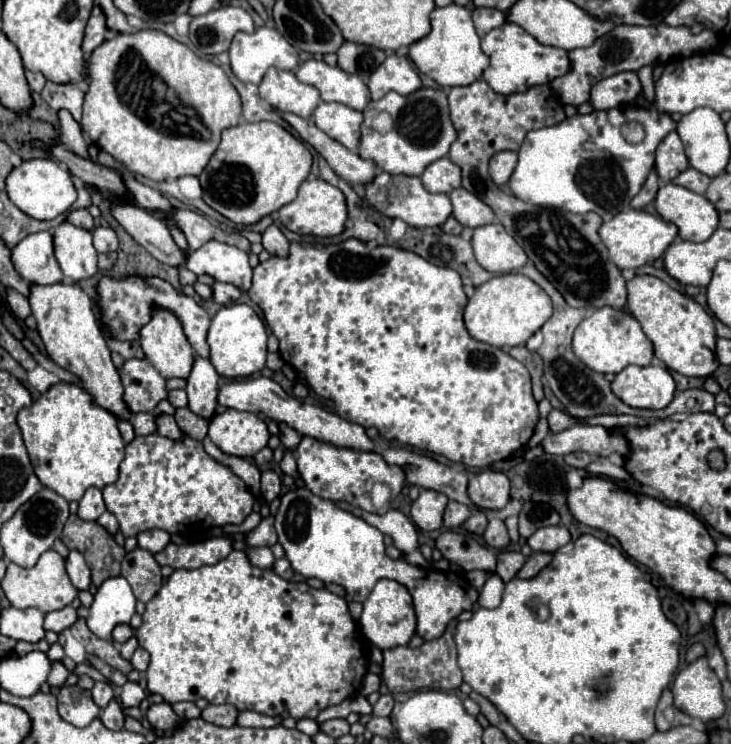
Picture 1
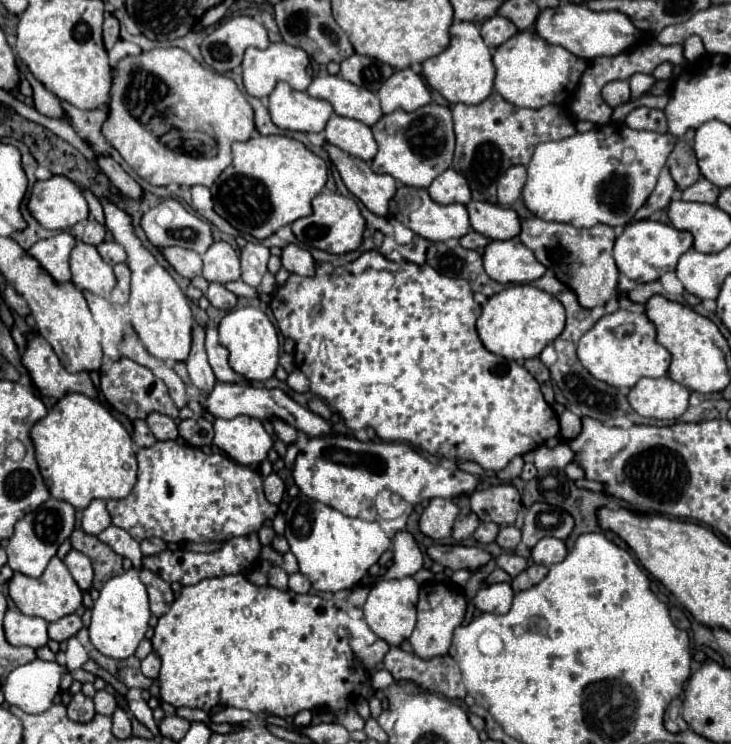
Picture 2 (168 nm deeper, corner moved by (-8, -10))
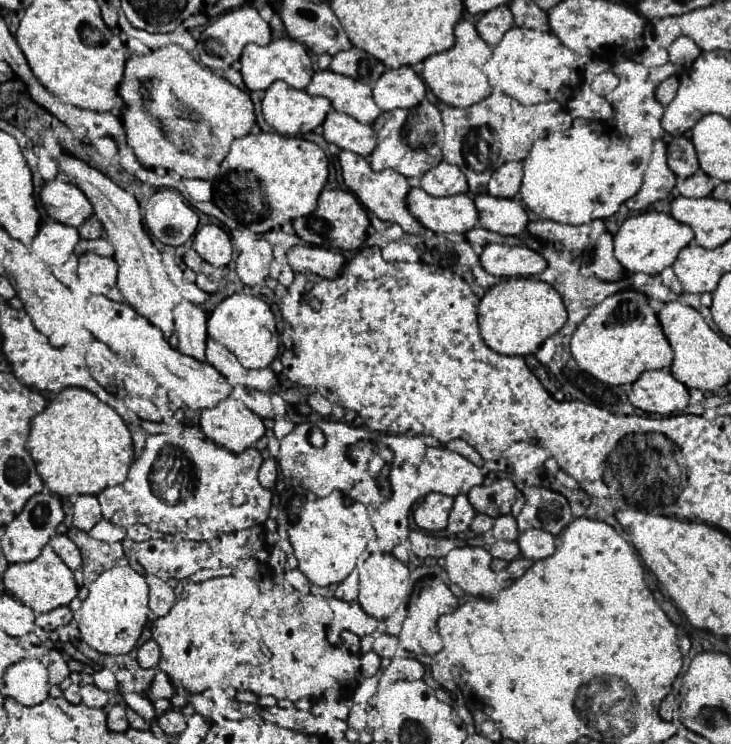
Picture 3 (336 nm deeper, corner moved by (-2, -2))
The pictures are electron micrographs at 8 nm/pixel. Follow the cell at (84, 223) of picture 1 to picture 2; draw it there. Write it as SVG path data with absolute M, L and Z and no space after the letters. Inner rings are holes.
M90 220L84 228L84 234L82 234L82 242L86 244L92 244L92 246L98 246L100 242L104 242L104 234L106 234L106 228L102 224L98 224L96 220Z

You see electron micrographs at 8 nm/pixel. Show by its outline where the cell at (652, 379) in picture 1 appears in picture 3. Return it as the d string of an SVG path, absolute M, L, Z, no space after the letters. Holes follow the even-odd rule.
M668 370L642 372L628 390L628 402L644 412L672 414L688 406L686 388Z

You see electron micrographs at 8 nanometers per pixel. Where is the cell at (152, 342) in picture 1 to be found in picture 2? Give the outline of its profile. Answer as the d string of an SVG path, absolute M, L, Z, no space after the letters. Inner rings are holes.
M100 198L100 204L104 208L104 226L112 232L114 240L124 246L128 254L128 268L132 272L132 282L130 282L130 300L128 300L128 312L132 326L142 340L144 348L160 358L172 358L172 360L186 360L190 354L190 342L192 342L192 312L188 298L182 294L180 286L176 280L170 276L170 272L158 264L158 260L144 248L140 238L134 234L132 226L132 216L126 214L122 208L112 204L108 198Z

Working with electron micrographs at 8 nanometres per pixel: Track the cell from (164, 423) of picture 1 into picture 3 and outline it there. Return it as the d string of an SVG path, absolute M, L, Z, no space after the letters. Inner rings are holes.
M130 398L130 400L126 400L126 404L128 404L130 410L136 412L138 418L150 420L150 422L162 422L160 410L150 400L146 400L146 398Z

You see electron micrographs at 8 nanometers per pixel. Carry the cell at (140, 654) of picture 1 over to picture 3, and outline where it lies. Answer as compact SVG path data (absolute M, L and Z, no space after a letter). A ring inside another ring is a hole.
M148 640L138 648L138 664L142 668L156 668L158 658L160 658L160 648L154 640Z

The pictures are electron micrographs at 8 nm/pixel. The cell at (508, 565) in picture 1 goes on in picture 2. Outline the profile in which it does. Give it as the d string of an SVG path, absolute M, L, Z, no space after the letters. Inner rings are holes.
M502 552L496 558L496 564L514 578L514 576L518 576L528 566L528 560L522 558L522 556L518 556L518 554L512 554L512 552Z

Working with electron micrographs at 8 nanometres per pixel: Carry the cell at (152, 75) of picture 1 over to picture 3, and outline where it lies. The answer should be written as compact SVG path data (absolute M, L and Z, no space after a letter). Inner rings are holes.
M168 44L164 48L150 50L140 56L128 56L116 90L118 90L120 102L122 102L120 122L124 126L126 144L142 168L166 168L166 170L176 172L178 176L208 180L216 174L218 164L224 158L224 154L228 152L232 138L246 134L254 122L254 110L252 110L248 94L244 90L236 88L226 78L218 76L216 72L212 72L206 66L192 60L192 56L182 46L176 46L176 44ZM168 108L200 108L200 116L206 116L206 122L200 122L200 130L190 132L190 130L186 130L186 120L168 122Z

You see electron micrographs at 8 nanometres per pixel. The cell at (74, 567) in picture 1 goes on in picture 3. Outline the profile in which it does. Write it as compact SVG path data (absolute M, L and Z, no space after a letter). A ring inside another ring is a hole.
M54 536L54 538L50 540L50 546L52 546L52 550L56 552L56 556L58 556L72 572L80 570L80 566L82 566L80 548L78 548L68 536Z

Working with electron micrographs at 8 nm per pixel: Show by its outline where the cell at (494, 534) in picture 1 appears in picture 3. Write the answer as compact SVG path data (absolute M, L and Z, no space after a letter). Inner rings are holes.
M510 514L496 518L494 528L492 528L492 534L494 534L498 540L516 540L516 536L518 536L516 518L510 516Z

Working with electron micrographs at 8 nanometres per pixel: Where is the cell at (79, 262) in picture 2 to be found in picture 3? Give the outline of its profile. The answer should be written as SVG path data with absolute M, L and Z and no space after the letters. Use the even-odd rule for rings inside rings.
M84 252L84 254L76 254L76 256L78 256L76 276L86 288L92 288L98 294L106 294L108 288L112 288L116 284L114 258L106 258L106 256L92 254L92 252Z

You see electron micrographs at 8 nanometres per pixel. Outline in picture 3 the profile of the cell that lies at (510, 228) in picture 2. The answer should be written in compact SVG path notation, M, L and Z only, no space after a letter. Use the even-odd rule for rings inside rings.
M476 194L474 202L478 210L478 226L504 236L524 232L526 214L516 200L496 198L492 194Z

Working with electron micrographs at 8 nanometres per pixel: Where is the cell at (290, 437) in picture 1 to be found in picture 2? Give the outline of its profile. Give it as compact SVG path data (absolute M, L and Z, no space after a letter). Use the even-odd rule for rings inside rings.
M274 418L274 420L272 420L272 426L274 426L276 436L278 436L282 442L292 444L292 442L296 440L296 430L294 430L294 428L292 428L288 422L282 422L282 420Z

